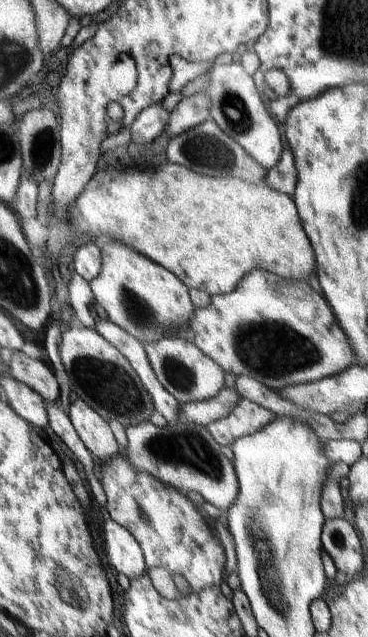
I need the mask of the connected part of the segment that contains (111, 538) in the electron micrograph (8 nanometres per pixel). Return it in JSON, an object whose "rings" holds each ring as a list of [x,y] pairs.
{"rings":[[[112,520],[107,521],[102,529],[109,564],[130,581],[143,576],[148,567],[145,566],[141,547],[133,535]]]}

